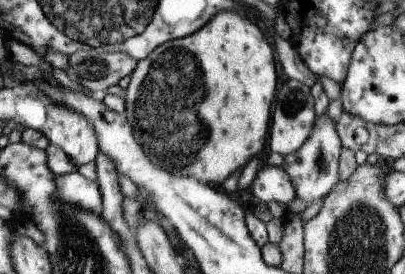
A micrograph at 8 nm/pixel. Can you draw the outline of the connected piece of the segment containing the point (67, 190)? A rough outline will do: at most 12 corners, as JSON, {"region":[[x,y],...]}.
{"region":[[76,171],[54,176],[54,196],[101,214],[98,185]]}

